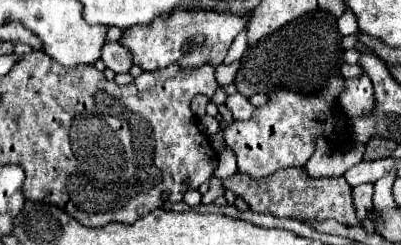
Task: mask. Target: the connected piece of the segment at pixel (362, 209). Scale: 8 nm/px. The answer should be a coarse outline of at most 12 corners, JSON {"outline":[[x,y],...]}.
{"outline":[[362,184],[352,189],[354,206],[362,221],[373,208],[374,185]]}

